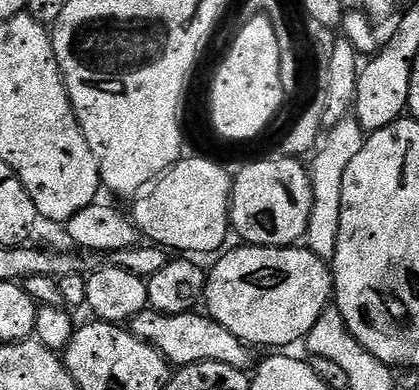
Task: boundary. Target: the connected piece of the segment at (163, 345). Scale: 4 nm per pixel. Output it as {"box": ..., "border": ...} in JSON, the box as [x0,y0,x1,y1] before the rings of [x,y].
{"box":[129,307,252,369],"border":[[[148,307],[141,314],[137,314],[129,322],[129,330],[141,342],[153,346],[166,358],[176,369],[195,364],[199,360],[205,362],[221,362],[225,366],[234,368],[250,369],[252,345],[239,340],[237,334],[229,334],[221,322],[212,320],[206,314],[200,314],[192,310],[181,314],[166,315],[156,312],[154,308]]]}

